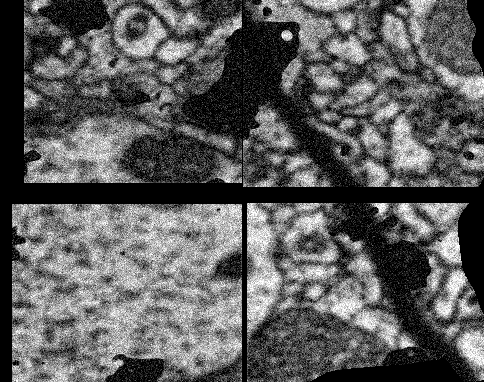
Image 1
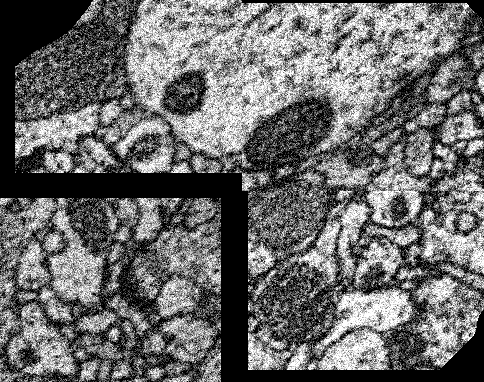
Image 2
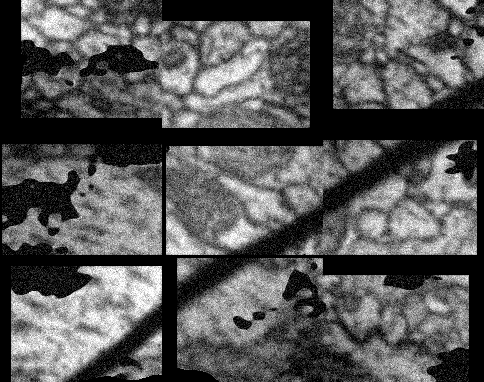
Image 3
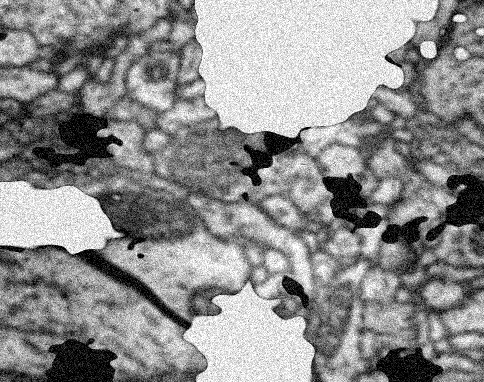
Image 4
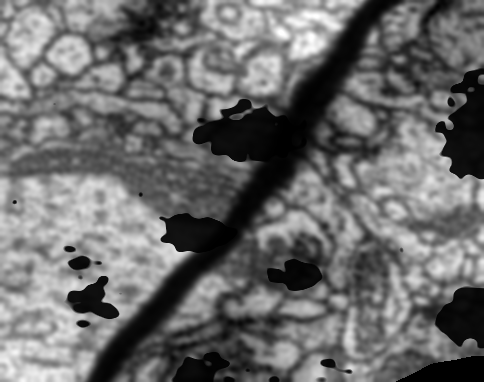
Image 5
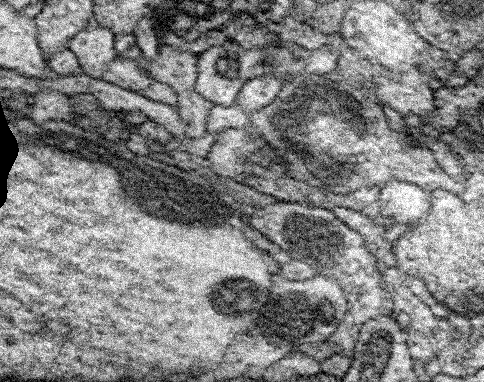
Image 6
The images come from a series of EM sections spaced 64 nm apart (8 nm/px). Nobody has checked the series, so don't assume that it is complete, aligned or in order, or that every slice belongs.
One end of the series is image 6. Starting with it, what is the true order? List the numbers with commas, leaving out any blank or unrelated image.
6, 5, 4, 3, 2, 1

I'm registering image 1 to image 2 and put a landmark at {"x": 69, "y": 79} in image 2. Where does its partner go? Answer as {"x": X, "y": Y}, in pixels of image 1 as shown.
{"x": 313, "y": 347}

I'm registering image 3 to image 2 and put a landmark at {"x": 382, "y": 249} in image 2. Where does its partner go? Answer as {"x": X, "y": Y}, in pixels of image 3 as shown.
{"x": 212, "y": 43}

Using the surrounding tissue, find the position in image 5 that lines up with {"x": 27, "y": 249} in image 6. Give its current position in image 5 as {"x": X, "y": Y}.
{"x": 47, "y": 270}

